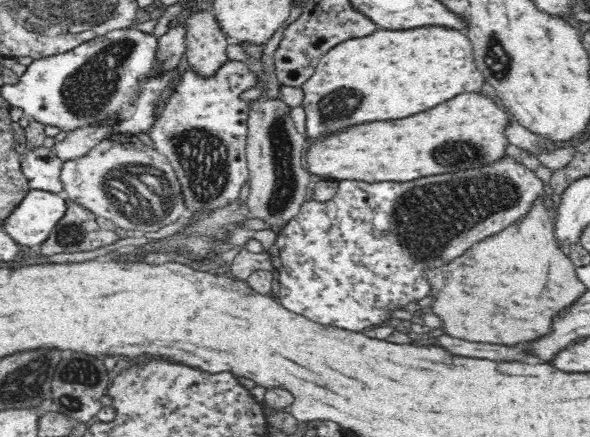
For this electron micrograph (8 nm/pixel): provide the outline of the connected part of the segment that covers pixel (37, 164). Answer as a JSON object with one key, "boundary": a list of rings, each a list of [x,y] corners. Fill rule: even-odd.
{"boundary":[[[51,147],[27,148],[21,156],[20,168],[31,189],[63,194],[60,180],[63,161],[56,156]]]}

